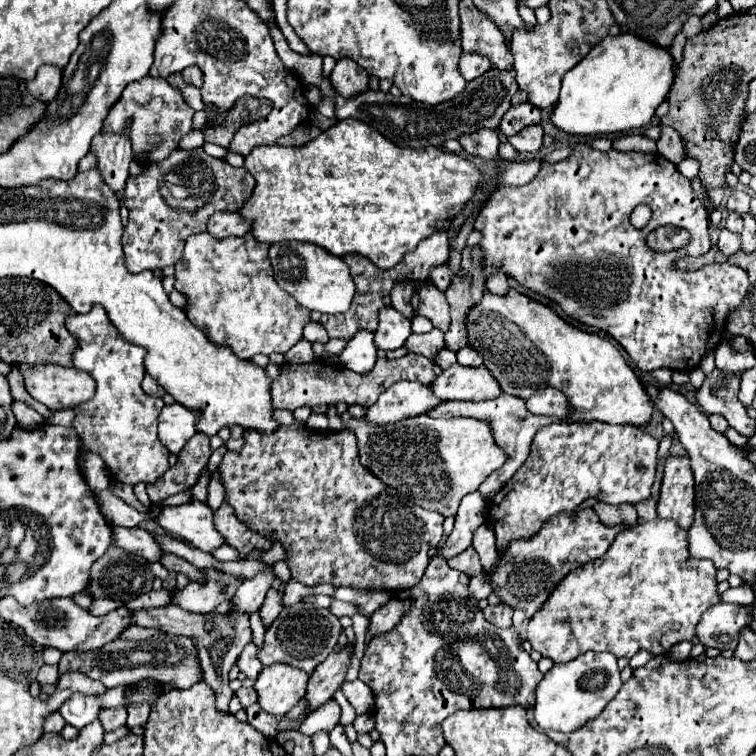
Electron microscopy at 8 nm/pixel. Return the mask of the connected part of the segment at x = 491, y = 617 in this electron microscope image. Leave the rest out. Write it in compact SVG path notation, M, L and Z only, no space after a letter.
M500 603L496 607L486 607L484 617L486 617L486 621L490 621L492 625L496 625L500 629L508 629L512 625L512 607L506 607L504 603Z

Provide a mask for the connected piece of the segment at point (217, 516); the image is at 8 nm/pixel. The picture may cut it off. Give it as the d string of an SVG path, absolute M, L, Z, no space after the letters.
M222 503L218 511L214 511L214 527L226 539L226 545L234 547L242 559L246 559L256 547L262 551L270 549L270 541L250 531L244 523L240 523L234 515L234 509L228 503Z

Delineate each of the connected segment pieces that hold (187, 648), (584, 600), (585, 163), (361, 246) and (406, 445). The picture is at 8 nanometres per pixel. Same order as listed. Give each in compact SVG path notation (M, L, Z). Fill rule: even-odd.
M168 633L154 635L144 641L116 639L88 653L76 653L76 651L64 653L58 663L58 673L64 675L66 671L80 671L90 679L102 681L108 689L126 685L126 683L138 683L142 679L154 679L162 683L174 681L178 687L190 687L202 681L202 669L200 669L200 663L196 661L196 649L192 641L188 637L178 637Z
M656 517L652 521L638 523L632 529L624 529L602 559L594 559L594 563L586 563L586 567L576 567L570 571L570 575L558 583L554 595L546 599L546 607L542 607L542 611L528 621L526 639L532 649L540 651L542 657L552 659L554 663L568 663L586 651L610 651L616 657L628 659L642 649L652 655L664 655L676 643L690 641L700 615L720 601L714 587L714 577L714 563L706 559L694 563L694 559L690 559L686 531L672 519Z
M580 145L580 149L572 151L572 155L564 161L558 161L558 163L542 163L542 169L540 173L528 183L528 185L522 185L522 187L514 187L514 185L506 185L506 187L498 187L490 197L488 201L484 203L484 207L480 209L476 221L474 221L474 229L482 233L482 239L480 239L480 247L484 249L484 277L488 279L490 275L494 275L496 271L502 271L506 273L508 277L514 277L522 287L528 287L532 289L534 293L538 295L544 295L548 297L550 301L558 303L562 307L562 311L566 311L568 317L580 321L580 323L586 323L590 327L598 327L602 331L606 331L608 335L612 335L624 349L626 353L630 355L630 359L636 363L636 367L642 371L642 373L650 373L654 369L660 369L660 367L668 367L672 371L692 371L698 367L700 359L712 351L720 339L722 339L722 333L726 329L726 317L730 313L730 309L738 307L746 295L746 289L748 289L748 275L744 269L740 267L734 267L734 265L706 265L698 271L692 271L692 273L684 273L684 271L678 271L674 267L674 263L686 255L704 255L708 249L710 249L710 235L708 235L708 211L704 209L704 205L700 203L700 199L696 197L690 181L676 169L676 165L672 161L668 161L664 155L660 153L620 153L620 151L614 151L610 149L608 153L602 153L602 151L596 151L588 145ZM640 203L648 203L652 207L652 219L650 223L644 227L644 229L636 229L632 227L630 223L630 213L636 205ZM660 225L678 225L678 227L684 227L692 233L692 243L688 243L686 247L682 249L676 249L676 251L670 251L670 253L658 253L658 251L652 251L648 245L646 245L646 235L660 227Z
M360 119L338 121L306 147L254 147L254 151L246 157L244 167L256 179L256 187L252 197L246 201L246 207L240 209L240 215L254 221L250 233L258 241L308 241L336 257L360 253L380 269L398 265L402 257L408 251L414 251L416 245L428 235L448 231L452 219L472 199L482 179L478 167L456 153L444 153L436 147L398 147Z
M330 405L326 411L328 417L328 429L330 431L352 431L358 439L358 451L360 451L360 463L374 471L374 475L386 483L388 487L398 489L402 495L418 499L418 505L430 511L438 511L444 517L454 517L458 511L458 505L464 495L476 491L480 483L496 469L502 467L506 461L506 453L494 443L490 427L484 421L476 419L466 419L466 417L454 417L454 419L432 419L428 415L420 415L416 419L406 419L402 423L388 423L386 427L378 427L372 423L366 423L360 419L360 425L346 425L338 411L336 405Z

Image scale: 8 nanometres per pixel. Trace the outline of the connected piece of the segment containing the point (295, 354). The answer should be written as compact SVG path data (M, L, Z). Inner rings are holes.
M302 339L284 355L284 359L290 363L312 363L316 359L316 355L312 351L312 345Z

